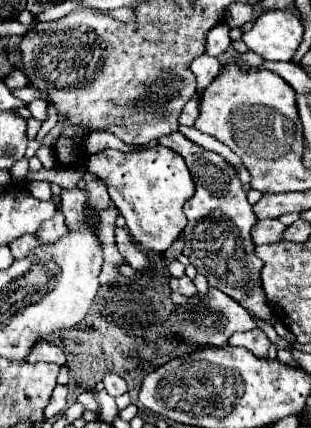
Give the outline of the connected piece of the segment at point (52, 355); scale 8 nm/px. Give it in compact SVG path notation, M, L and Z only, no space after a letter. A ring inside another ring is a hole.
M41 341L41 343L37 343L37 347L33 347L33 351L31 351L31 355L29 355L27 361L29 363L45 361L45 363L65 365L65 353L57 345L53 345L49 341Z

